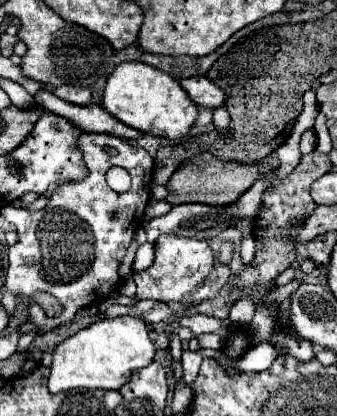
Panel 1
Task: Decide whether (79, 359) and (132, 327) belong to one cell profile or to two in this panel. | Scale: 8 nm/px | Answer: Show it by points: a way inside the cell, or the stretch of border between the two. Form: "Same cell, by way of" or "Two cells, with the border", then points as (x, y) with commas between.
Same cell, by way of (77, 358)

